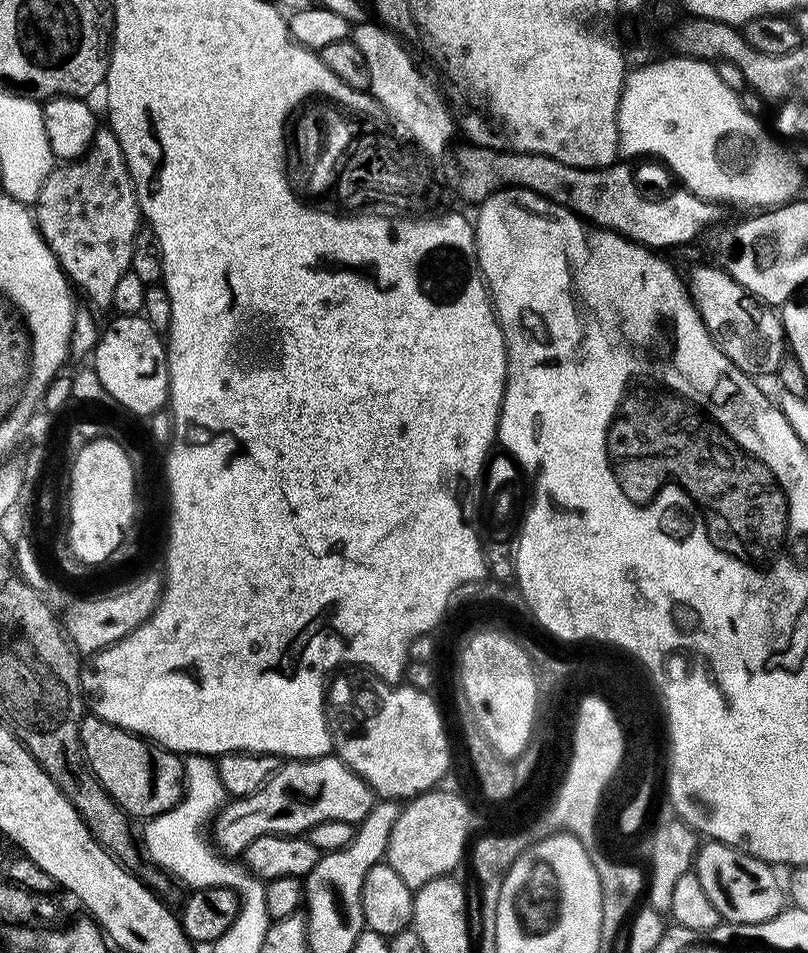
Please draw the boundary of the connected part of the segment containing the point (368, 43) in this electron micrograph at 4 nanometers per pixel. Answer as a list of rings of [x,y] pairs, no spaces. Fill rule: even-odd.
[[[360,22],[351,29],[350,39],[358,46],[368,71],[370,96],[377,100],[387,119],[403,131],[409,131],[430,146],[447,149],[452,136],[452,116],[436,88],[416,69],[412,56],[387,32],[376,24]]]

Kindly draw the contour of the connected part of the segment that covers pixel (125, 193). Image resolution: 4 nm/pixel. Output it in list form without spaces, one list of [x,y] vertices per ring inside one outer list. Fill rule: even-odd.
[[[111,130],[97,131],[91,148],[79,160],[53,167],[36,199],[34,219],[41,236],[60,260],[60,269],[79,291],[81,288],[88,295],[89,302],[93,304],[91,307],[111,309],[114,285],[120,281],[122,274],[133,267],[132,251],[136,248],[140,224],[142,228],[142,213],[136,188],[132,184],[132,175],[122,146]]]

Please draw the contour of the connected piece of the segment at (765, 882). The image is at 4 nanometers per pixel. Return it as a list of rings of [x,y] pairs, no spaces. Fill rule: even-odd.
[[[705,841],[696,851],[692,865],[695,876],[718,910],[721,919],[731,924],[763,923],[786,906],[786,892],[771,865],[739,848],[720,841]]]

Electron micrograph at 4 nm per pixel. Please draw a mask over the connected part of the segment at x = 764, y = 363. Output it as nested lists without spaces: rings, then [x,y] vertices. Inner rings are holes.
[[[696,268],[686,279],[686,291],[712,336],[712,342],[747,376],[761,378],[767,372],[775,373],[786,359],[785,321],[775,307],[750,295],[723,268]]]

